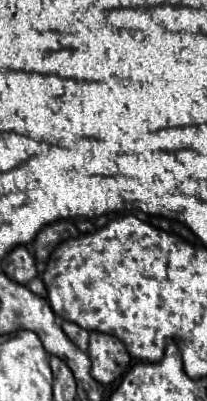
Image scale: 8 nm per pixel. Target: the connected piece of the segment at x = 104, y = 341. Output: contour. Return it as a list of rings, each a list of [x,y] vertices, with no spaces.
[[[98,331],[90,333],[88,357],[92,361],[92,377],[104,385],[118,379],[130,365],[126,345],[118,337]]]

